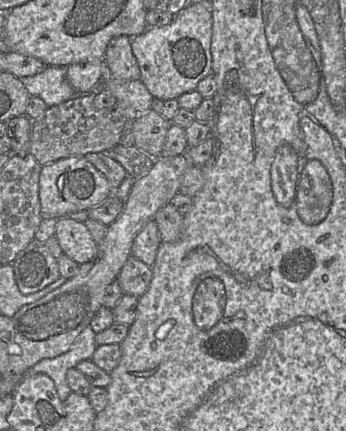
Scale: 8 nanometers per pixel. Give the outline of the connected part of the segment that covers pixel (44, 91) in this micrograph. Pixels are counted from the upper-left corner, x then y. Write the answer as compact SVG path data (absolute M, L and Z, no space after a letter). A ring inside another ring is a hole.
M46 66L33 75L19 78L31 96L40 97L47 107L58 105L75 95L66 77L67 67Z

